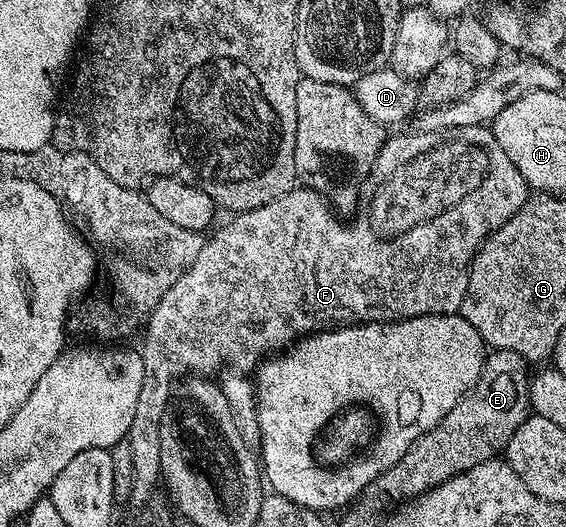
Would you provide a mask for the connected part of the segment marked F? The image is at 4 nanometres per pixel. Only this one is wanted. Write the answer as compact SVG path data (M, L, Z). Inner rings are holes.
M465 126L464 128L450 128L449 130L441 130L440 132L420 132L412 130L408 136L395 136L384 139L383 149L377 154L375 165L371 167L371 174L365 181L365 199L360 203L357 211L354 213L352 224L346 224L346 219L340 218L335 209L327 203L327 200L319 192L314 192L312 188L296 186L287 192L281 198L277 198L273 202L269 202L265 206L257 206L257 210L249 210L248 212L240 212L230 217L231 221L216 234L212 240L206 239L201 246L201 254L197 254L197 258L193 258L193 266L189 266L189 270L185 270L185 274L181 274L181 278L177 278L177 282L173 282L173 286L169 286L169 290L165 290L165 294L156 302L154 308L151 309L147 320L147 333L143 336L143 345L141 351L143 354L143 365L145 366L145 378L141 378L141 394L137 398L137 411L133 413L133 426L129 426L127 431L127 441L133 450L133 470L135 471L133 478L133 494L130 498L130 503L136 506L142 506L156 495L155 487L160 487L163 471L161 470L161 418L165 414L165 406L171 397L171 390L176 383L183 379L184 376L198 374L208 378L214 377L226 365L226 360L230 367L236 372L250 373L252 370L258 369L264 359L272 354L278 353L280 350L286 350L295 343L296 340L304 336L312 336L314 332L325 332L340 326L350 326L352 324L382 324L384 322L394 322L397 320L408 320L409 318L417 318L418 316L454 316L462 309L465 298L467 297L467 287L469 286L469 274L471 273L471 263L475 261L475 253L479 247L486 242L487 237L498 230L505 222L509 222L509 218L513 218L513 214L517 214L517 210L521 210L521 206L525 206L525 202L529 199L529 189L525 178L521 178L521 170L517 170L517 166L513 166L513 162L509 162L509 157L506 156L505 150L501 150L501 146L497 146L497 138L491 133L490 127L487 126Z

